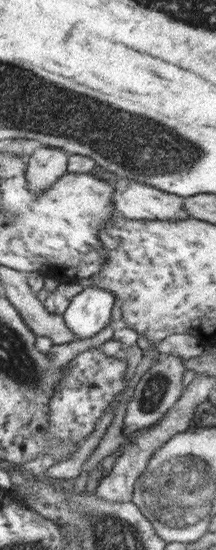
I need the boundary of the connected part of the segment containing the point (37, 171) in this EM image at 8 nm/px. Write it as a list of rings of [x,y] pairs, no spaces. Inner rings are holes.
[[[59,148],[36,149],[27,162],[27,186],[33,194],[39,194],[50,187],[67,172],[70,156]]]

